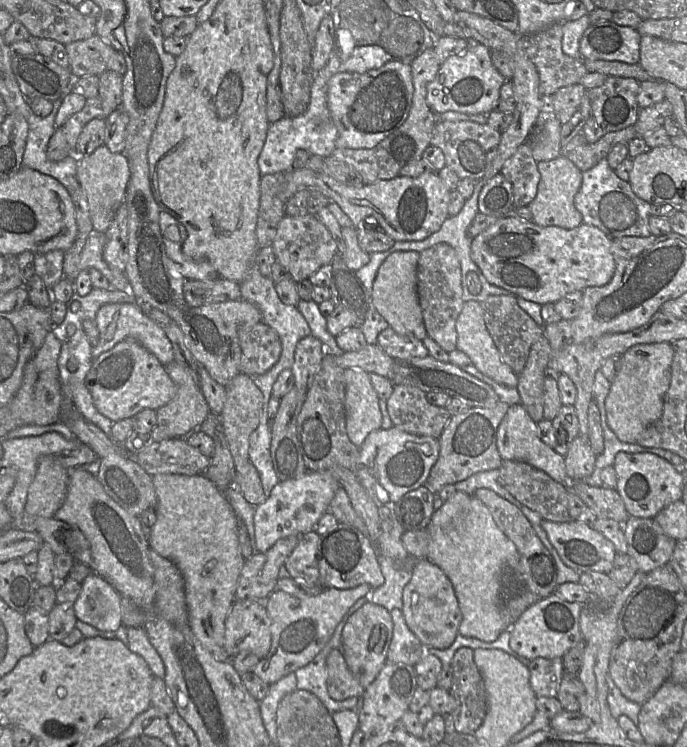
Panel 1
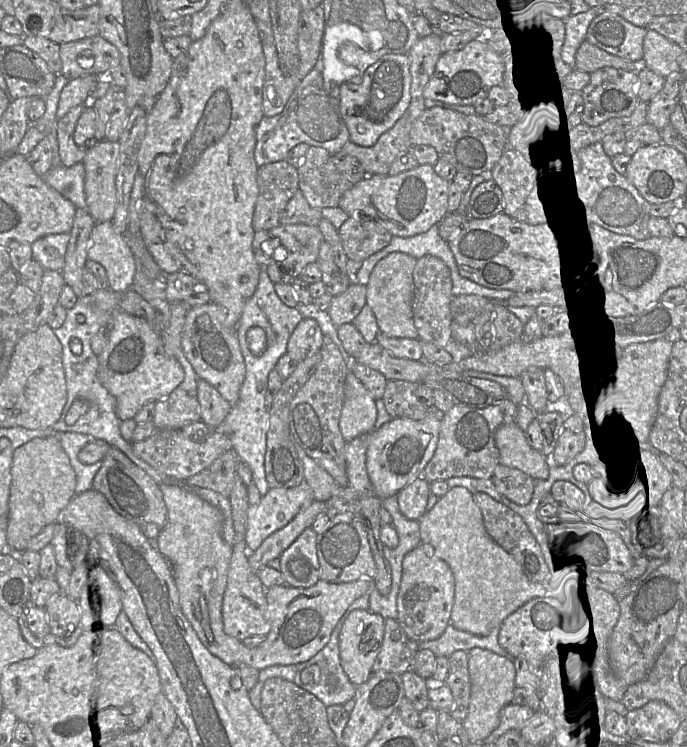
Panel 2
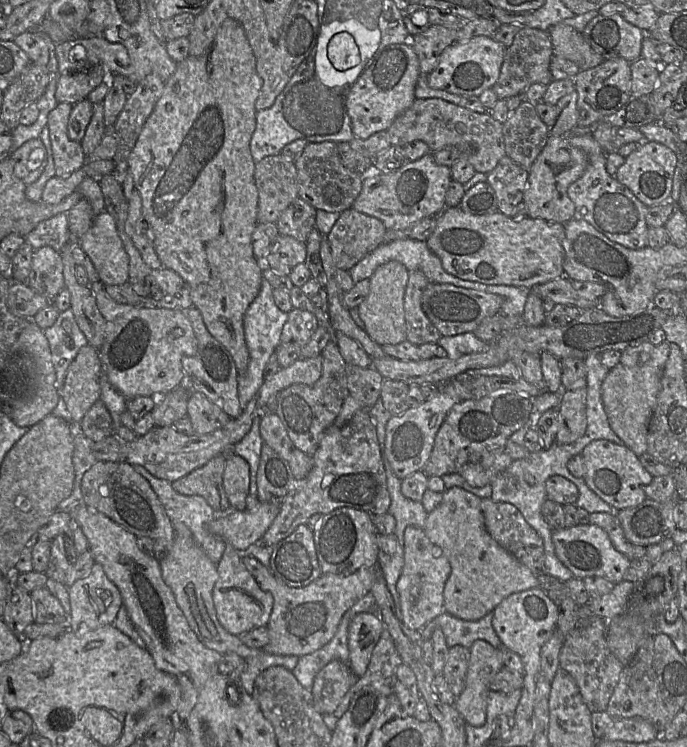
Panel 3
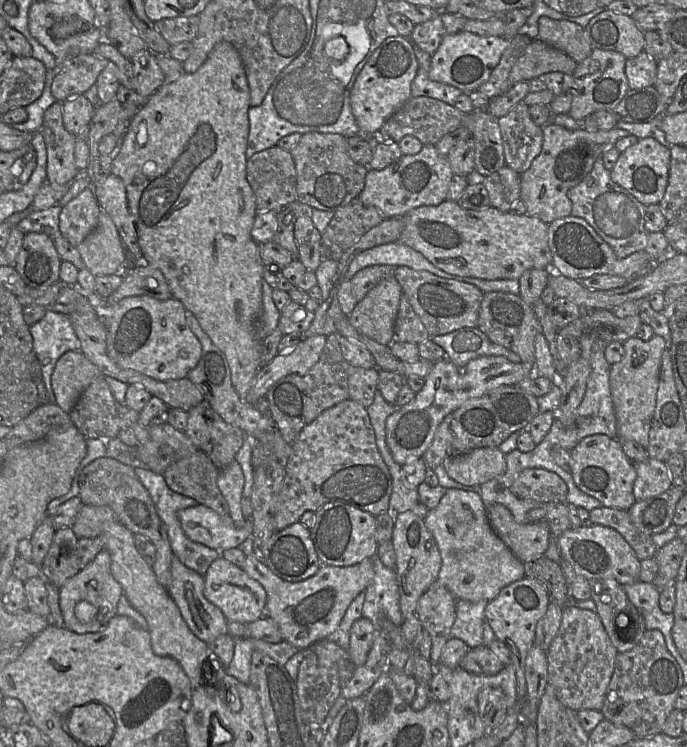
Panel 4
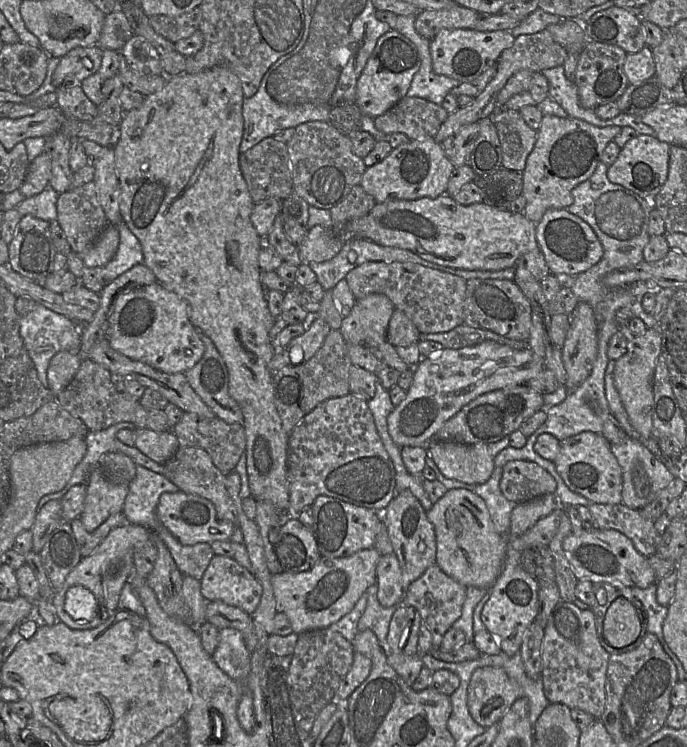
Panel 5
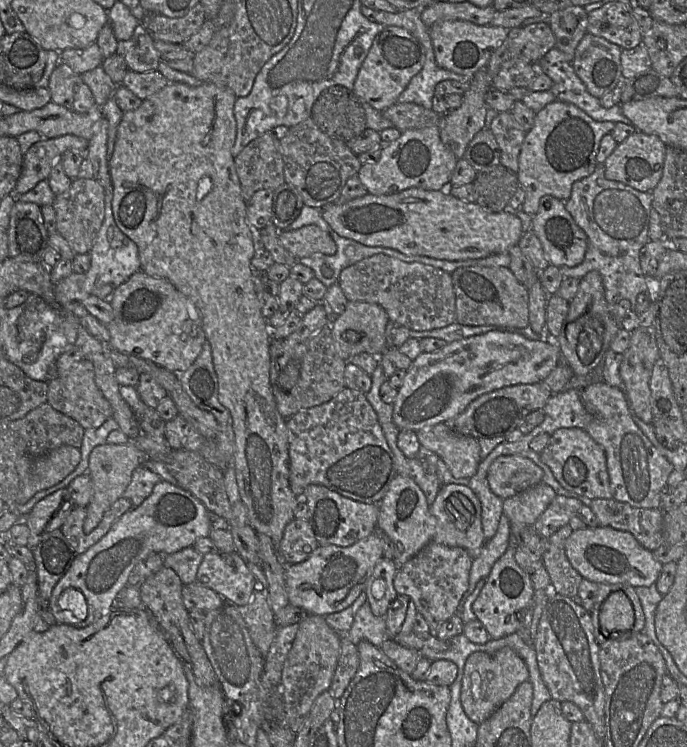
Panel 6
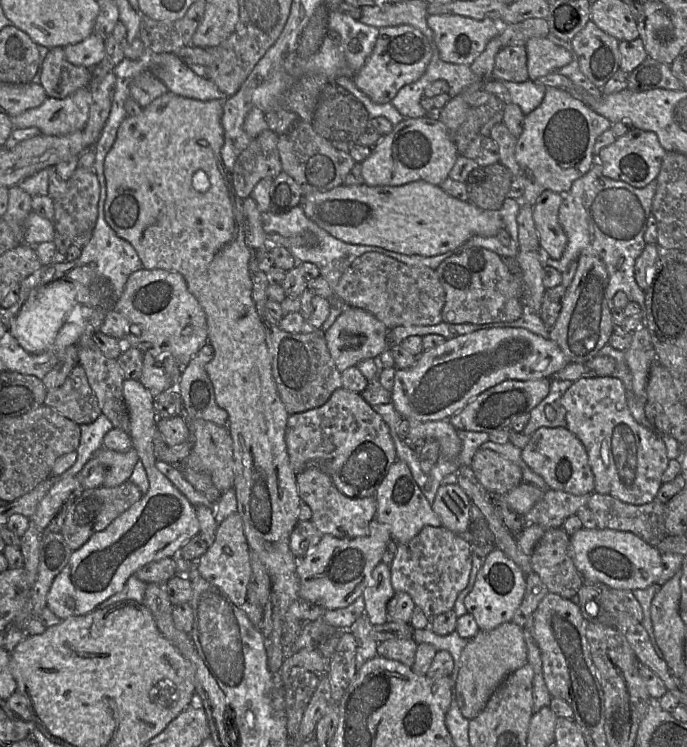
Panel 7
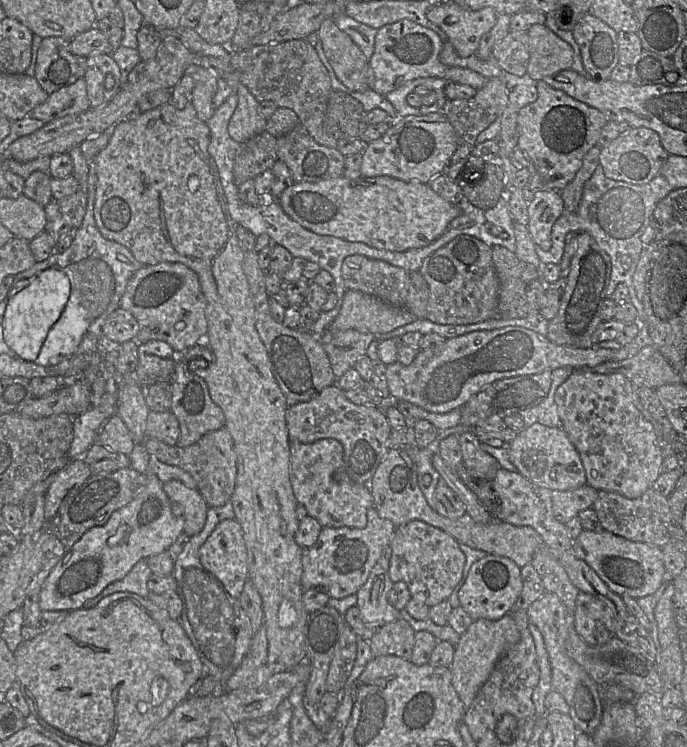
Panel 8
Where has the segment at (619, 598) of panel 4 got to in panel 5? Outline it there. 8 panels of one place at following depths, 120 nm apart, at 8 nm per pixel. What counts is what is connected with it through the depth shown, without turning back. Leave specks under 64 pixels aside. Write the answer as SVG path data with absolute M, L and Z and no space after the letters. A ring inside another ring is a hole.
M607 582L593 583L590 610L593 612L595 617L596 632L600 637L602 637L602 624L605 614L611 603L619 597L627 599L634 606L641 622L641 632L636 641L627 647L618 649L618 654L622 654L638 647L647 632L647 613L642 603L633 596L632 587Z

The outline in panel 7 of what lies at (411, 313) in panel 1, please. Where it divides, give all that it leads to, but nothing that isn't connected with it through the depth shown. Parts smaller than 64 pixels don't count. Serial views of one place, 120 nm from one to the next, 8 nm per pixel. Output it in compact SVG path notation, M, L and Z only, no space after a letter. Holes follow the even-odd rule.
M345 306L342 313L325 332L330 355L342 373L365 359L374 359L388 349L387 327L370 312L361 308Z

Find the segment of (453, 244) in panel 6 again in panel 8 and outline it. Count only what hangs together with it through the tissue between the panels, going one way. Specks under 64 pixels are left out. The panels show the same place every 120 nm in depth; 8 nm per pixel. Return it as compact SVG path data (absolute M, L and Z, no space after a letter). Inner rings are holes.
M341 176L319 182L294 182L283 191L278 202L289 217L316 234L362 242L370 247L392 252L428 246L439 238L447 230L449 223L460 214L457 205L442 198L428 184L402 181L389 176L361 176L356 179Z

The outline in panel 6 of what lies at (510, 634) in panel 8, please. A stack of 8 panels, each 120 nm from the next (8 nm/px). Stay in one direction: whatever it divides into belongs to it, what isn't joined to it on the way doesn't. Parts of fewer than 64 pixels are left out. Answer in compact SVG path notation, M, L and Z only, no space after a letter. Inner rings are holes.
M504 647L501 650L487 654L474 652L466 660L460 701L467 717L476 724L487 720L515 692L517 687L529 679L525 662L512 649Z

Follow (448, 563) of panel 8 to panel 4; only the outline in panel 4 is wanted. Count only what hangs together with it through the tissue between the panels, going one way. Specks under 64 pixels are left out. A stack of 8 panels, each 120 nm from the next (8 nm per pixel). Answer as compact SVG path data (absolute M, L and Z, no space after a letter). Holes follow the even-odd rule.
M438 581L434 582L418 600L416 616L431 638L429 661L432 664L441 663L441 653L450 638L455 621L456 602L453 594Z

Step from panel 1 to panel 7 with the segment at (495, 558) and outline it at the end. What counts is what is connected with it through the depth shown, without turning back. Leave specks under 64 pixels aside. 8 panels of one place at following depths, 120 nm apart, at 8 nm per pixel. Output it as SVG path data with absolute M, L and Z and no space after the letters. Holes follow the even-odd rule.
M458 484L441 485L437 490L432 510L439 517L441 527L464 535L471 528L471 501Z

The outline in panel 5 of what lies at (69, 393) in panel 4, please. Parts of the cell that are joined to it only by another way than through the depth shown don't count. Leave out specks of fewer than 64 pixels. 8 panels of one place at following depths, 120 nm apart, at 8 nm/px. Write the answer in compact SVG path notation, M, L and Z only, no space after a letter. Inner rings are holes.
M60 351L50 360L47 379L48 388L57 396L74 378L81 362L82 357L78 352Z

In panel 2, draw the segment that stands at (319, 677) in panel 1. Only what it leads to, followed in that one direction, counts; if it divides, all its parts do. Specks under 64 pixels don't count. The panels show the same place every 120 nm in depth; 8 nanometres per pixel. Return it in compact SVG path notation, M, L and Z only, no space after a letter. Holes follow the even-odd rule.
M369 593L362 595L348 607L334 627L324 648L308 661L296 664L297 673L294 683L316 696L326 707L343 706L346 702L355 698L357 686L350 681L340 663L339 635L344 622L352 611L369 608L369 595ZM315 664L319 665L320 668L319 682L317 684L303 683L301 679L303 670Z

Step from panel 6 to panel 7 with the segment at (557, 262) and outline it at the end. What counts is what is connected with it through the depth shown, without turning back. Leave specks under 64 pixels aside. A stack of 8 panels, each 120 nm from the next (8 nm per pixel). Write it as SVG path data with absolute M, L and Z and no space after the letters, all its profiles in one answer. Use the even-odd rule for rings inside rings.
M545 190L539 195L532 211L540 247L554 260L561 258L567 246L567 236L558 220L563 198L556 192Z

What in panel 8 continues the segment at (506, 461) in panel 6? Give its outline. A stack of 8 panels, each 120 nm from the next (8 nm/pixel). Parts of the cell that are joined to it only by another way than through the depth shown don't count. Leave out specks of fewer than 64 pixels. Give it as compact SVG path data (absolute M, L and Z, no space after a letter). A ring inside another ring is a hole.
M472 430L459 435L458 441L467 473L491 483L500 468L497 460L481 449L480 442Z

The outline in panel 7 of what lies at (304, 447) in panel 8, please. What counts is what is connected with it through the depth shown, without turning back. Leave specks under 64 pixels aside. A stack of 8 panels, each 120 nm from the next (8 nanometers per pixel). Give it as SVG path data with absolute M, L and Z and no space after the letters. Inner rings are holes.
M309 467L296 474L296 484L300 499L311 509L312 523L322 535L351 539L368 534L369 523L376 517L375 497L350 498L344 495L318 467Z

